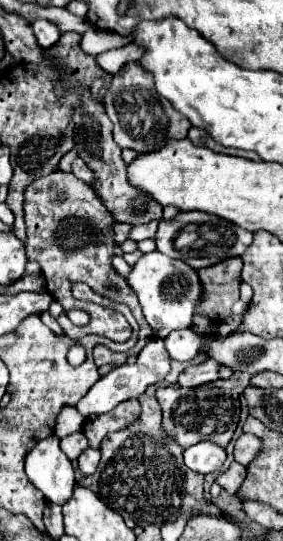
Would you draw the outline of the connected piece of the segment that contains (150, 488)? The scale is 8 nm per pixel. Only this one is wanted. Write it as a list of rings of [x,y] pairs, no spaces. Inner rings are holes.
[[[141,395],[141,417],[131,427],[111,433],[101,443],[101,463],[95,475],[79,481],[119,515],[129,513],[135,525],[173,523],[173,513],[227,517],[217,505],[205,501],[203,479],[183,463],[183,449],[161,429],[161,407],[155,397]]]

